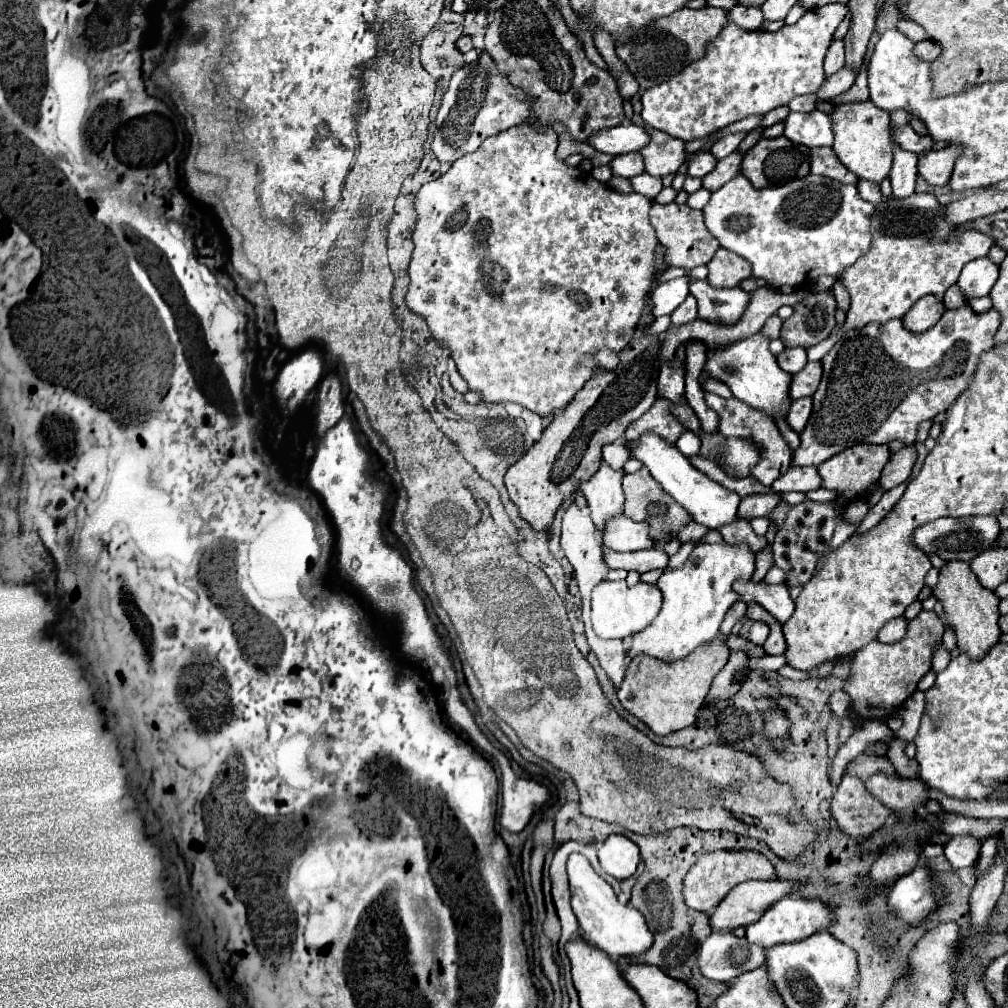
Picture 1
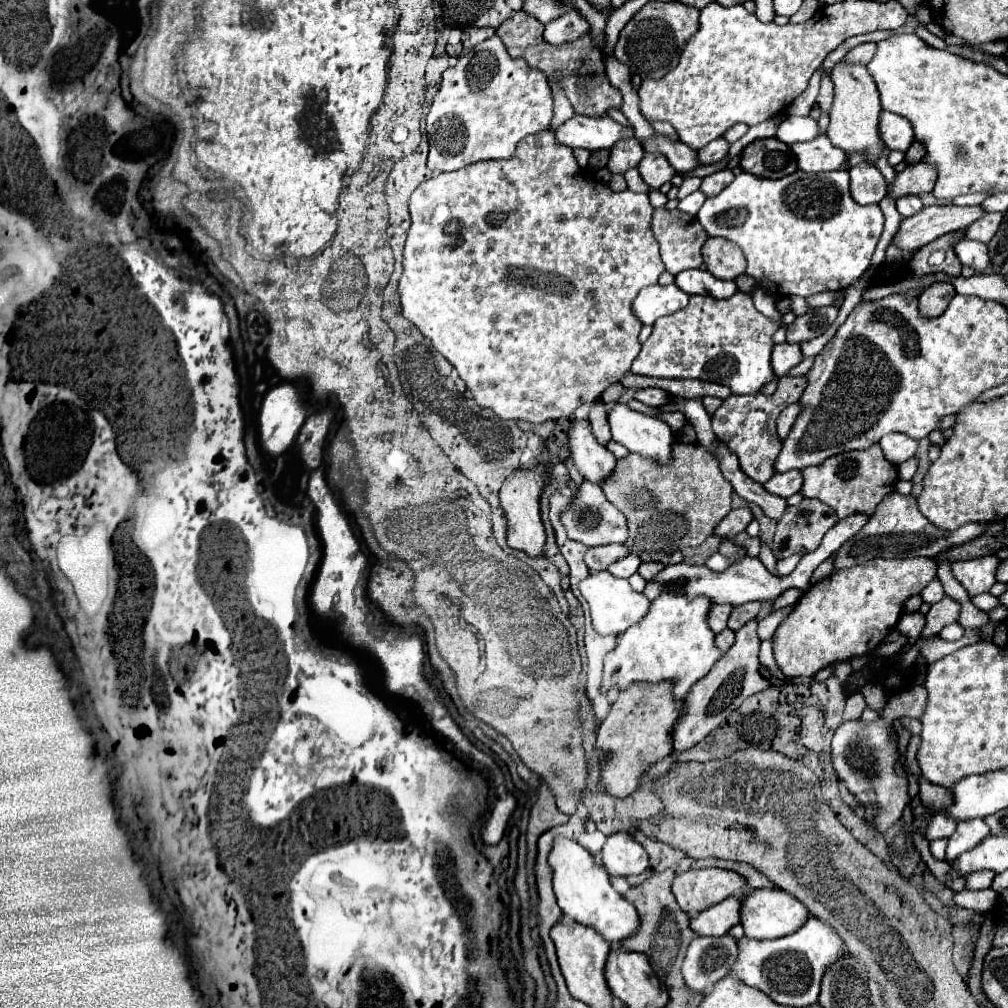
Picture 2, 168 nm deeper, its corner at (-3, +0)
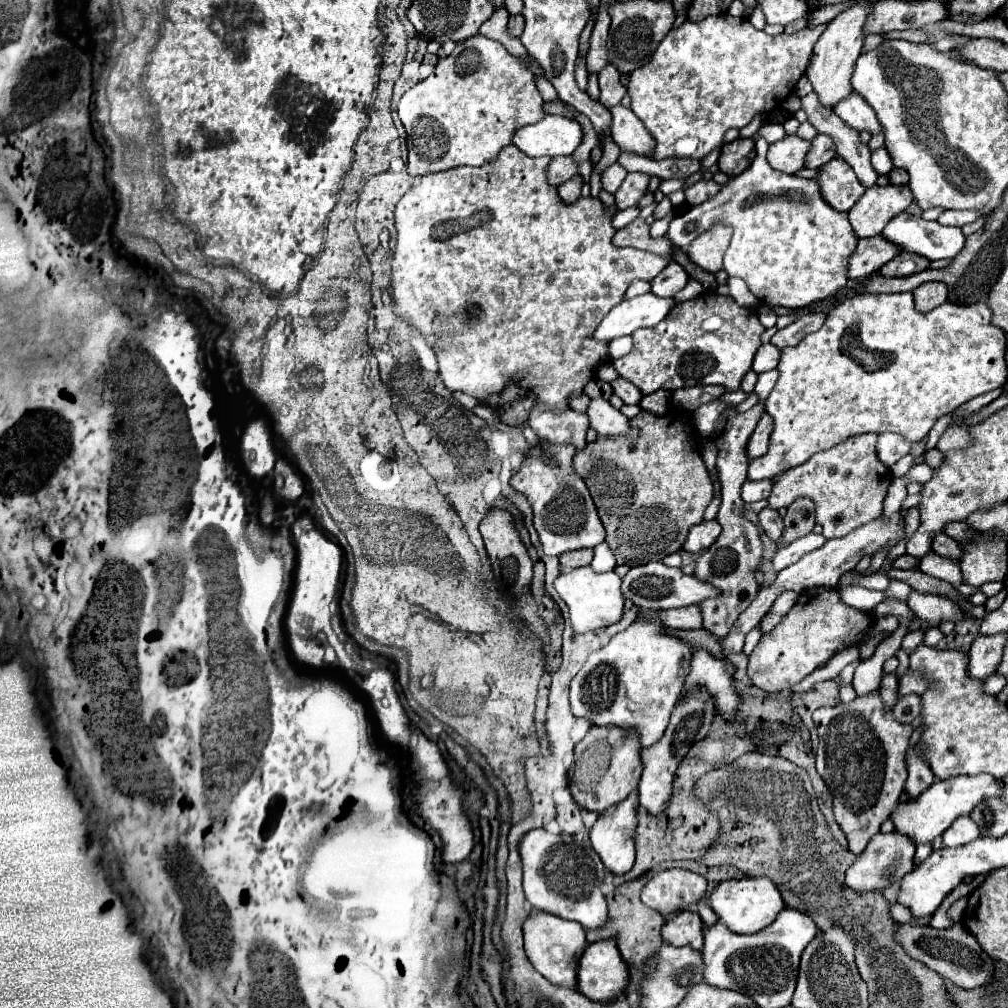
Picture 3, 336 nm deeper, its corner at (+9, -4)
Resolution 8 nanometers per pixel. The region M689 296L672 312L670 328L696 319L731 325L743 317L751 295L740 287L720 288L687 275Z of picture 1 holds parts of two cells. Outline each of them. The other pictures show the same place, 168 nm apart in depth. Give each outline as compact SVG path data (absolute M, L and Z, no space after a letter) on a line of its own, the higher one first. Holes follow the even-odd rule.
M687 275L689 295L696 297L699 319L731 325L743 317L751 295L740 287L720 288Z
M691 295L687 296L686 300L684 300L684 302L678 308L676 308L671 315L670 328L682 326L686 323L699 319L696 297Z

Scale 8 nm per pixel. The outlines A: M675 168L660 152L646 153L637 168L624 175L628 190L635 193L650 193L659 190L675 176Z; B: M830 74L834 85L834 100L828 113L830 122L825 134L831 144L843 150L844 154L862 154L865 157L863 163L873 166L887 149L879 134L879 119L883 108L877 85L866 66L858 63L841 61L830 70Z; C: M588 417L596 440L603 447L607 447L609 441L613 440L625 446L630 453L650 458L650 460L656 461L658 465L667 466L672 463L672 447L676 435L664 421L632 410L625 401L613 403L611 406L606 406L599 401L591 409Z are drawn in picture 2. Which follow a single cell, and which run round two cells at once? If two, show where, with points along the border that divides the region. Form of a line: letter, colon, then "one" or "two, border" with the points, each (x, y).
A: two, border (635, 169), (642, 179), (650, 190)
B: one
C: two, border (608, 406), (605, 417), (612, 439)

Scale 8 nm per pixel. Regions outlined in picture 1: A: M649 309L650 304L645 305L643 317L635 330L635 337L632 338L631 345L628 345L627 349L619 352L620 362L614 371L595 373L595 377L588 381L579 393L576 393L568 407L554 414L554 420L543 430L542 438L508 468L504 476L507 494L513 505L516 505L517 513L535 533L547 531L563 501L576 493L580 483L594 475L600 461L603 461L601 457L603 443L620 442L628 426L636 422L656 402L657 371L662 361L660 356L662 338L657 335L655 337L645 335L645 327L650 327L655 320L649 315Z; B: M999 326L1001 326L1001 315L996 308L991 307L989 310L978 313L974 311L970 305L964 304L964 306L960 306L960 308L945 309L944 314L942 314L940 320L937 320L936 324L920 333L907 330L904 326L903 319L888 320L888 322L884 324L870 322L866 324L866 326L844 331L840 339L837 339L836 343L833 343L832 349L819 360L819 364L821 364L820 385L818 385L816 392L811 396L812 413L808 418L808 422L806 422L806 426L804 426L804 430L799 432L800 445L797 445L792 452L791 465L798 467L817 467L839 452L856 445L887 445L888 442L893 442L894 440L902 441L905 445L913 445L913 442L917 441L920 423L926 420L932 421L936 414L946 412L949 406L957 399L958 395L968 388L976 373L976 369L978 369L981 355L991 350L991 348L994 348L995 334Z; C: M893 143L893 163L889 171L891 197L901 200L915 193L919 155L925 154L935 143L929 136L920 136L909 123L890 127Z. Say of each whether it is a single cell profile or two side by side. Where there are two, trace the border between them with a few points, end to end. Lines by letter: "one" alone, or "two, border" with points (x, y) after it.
A: one
B: one
C: two, border (893, 145), (895, 144), (899, 148), (915, 152), (918, 155)

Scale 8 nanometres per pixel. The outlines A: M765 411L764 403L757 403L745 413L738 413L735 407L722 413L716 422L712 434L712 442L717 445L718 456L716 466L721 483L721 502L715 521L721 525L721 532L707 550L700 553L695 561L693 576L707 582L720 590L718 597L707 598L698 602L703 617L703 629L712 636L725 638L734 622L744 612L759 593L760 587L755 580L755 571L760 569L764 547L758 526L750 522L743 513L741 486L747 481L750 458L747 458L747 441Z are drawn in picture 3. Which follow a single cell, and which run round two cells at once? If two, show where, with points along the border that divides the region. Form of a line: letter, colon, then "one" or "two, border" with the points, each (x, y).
A: one

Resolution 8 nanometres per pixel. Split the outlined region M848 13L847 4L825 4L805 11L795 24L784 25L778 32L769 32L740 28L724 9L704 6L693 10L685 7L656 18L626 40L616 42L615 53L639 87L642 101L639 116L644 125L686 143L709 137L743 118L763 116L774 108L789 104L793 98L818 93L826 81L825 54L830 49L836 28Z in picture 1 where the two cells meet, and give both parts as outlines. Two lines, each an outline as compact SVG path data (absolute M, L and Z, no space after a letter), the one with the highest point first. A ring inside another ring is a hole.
M831 3L805 11L804 15L791 25L784 25L778 32L763 29L740 28L727 17L724 28L706 45L704 56L688 64L669 80L664 80L648 90L641 91L641 120L645 126L670 134L684 143L704 139L716 131L732 125L733 122L752 116L763 116L790 100L810 93L818 93L824 76L824 57L830 49L838 25L849 13L847 4Z
M704 6L699 10L682 8L656 18L629 38L615 43L617 59L625 65L635 79L639 91L648 90L656 84L669 80L683 68L704 56L706 45L724 28L728 15L724 9Z

